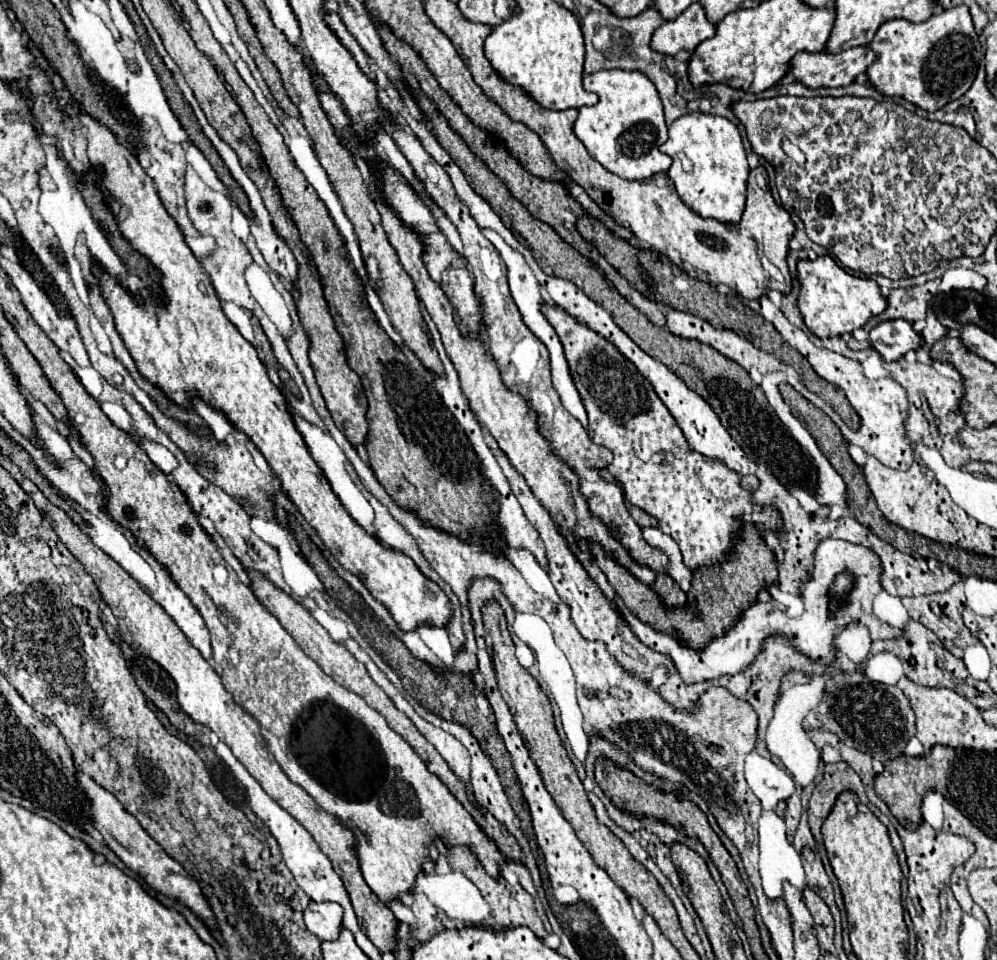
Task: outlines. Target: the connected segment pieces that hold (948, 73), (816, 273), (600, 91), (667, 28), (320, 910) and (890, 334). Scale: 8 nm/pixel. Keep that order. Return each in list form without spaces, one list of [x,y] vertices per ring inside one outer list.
[[[967,6],[943,10],[921,24],[901,18],[889,20],[879,26],[867,46],[877,54],[875,62],[867,68],[869,84],[883,96],[905,98],[927,112],[935,112],[963,96],[975,80],[981,62],[981,44]]]
[[[819,256],[817,260],[803,260],[797,264],[801,294],[799,310],[805,324],[819,338],[829,338],[835,334],[845,334],[861,328],[869,318],[881,314],[887,308],[887,300],[881,296],[879,284],[871,278],[859,278],[845,272],[831,256]]]
[[[599,70],[583,76],[583,88],[599,96],[595,106],[579,108],[579,116],[573,124],[575,136],[583,142],[591,158],[625,180],[645,180],[669,170],[671,158],[659,150],[659,144],[667,140],[667,124],[661,98],[649,78],[641,72]]]
[[[691,4],[675,20],[663,22],[651,38],[651,48],[659,54],[675,56],[681,50],[693,52],[703,40],[715,34],[715,26],[707,20],[701,4]]]
[[[311,902],[305,910],[305,926],[319,940],[337,940],[343,908],[337,902]]]
[[[893,320],[881,322],[871,330],[871,346],[883,356],[883,360],[891,362],[905,356],[909,350],[917,350],[923,346],[923,336],[915,332],[911,322]]]

